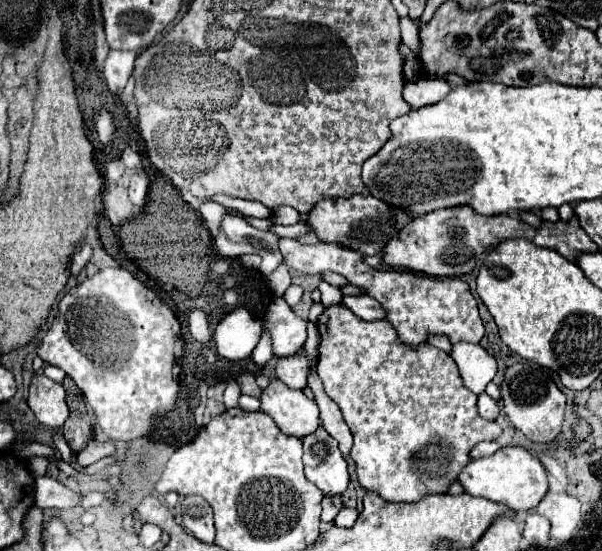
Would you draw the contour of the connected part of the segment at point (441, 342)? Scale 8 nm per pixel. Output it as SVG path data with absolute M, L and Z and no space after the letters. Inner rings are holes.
M432 333L430 339L428 339L428 345L438 347L438 349L442 349L442 351L446 351L446 353L450 353L450 349L452 349L450 339L446 339L446 335L440 335L440 333Z

